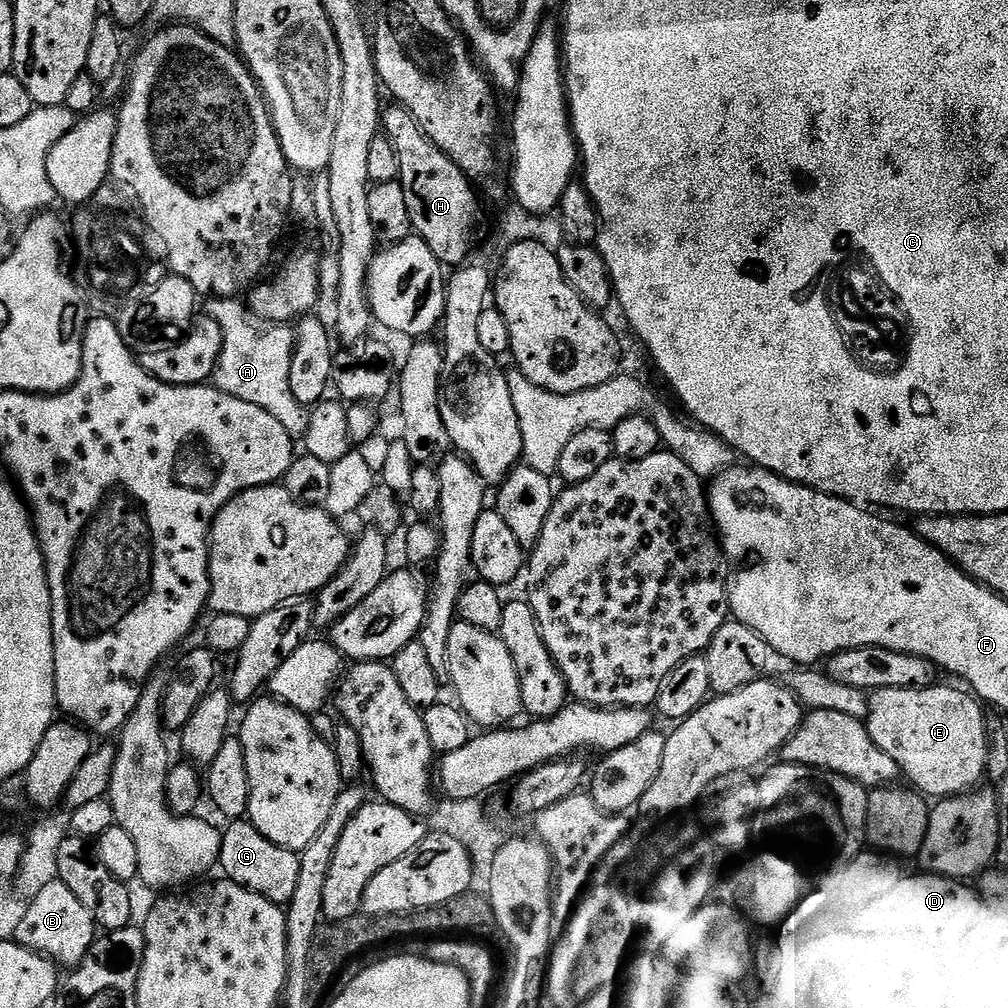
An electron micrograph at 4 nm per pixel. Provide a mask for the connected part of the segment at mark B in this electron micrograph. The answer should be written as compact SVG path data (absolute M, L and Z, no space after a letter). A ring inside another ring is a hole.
M57 879L43 887L29 902L14 939L17 944L29 948L31 952L47 956L61 969L71 970L82 962L82 958L96 941L97 935L98 925L94 918L90 918L86 906L82 906L82 902L78 902L78 898L74 898L69 888Z

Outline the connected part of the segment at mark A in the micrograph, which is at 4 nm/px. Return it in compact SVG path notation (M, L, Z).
M208 298L203 301L203 315L214 318L224 335L224 347L216 359L215 387L234 398L242 398L242 402L262 406L266 414L278 418L286 434L304 438L310 412L290 391L290 362L297 335L287 323L264 320L241 302L238 298Z

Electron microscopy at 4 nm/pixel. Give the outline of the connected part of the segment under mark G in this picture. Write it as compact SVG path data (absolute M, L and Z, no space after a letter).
M241 818L227 827L220 838L218 868L224 871L221 873L235 884L262 894L270 902L287 905L294 894L296 871L300 869L299 855L282 846L274 846L274 842L267 840L247 819Z

